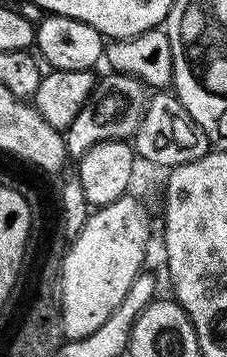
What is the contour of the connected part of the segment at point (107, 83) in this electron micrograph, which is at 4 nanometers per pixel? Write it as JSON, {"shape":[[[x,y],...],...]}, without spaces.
{"shape":[[[112,72],[100,76],[92,90],[92,97],[78,110],[78,118],[66,129],[66,152],[69,157],[79,158],[98,142],[128,140],[135,137],[138,126],[146,114],[149,89],[138,78],[124,72]]]}

